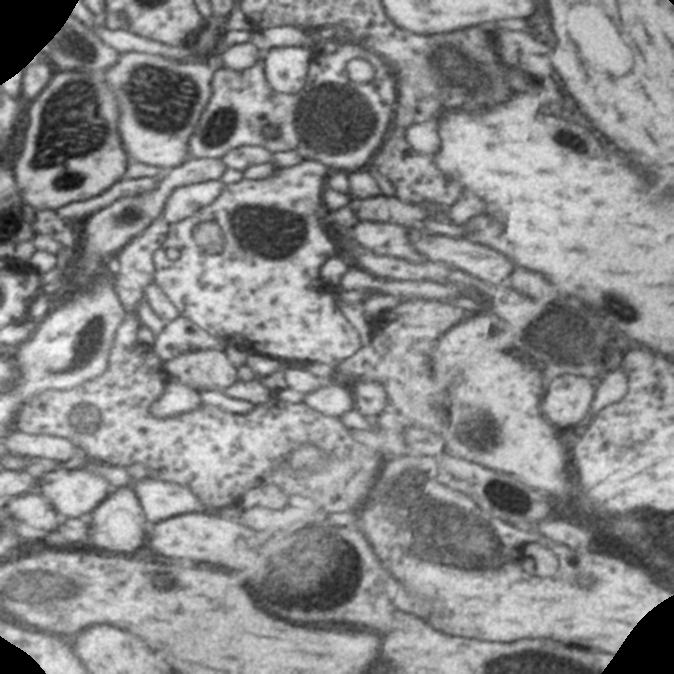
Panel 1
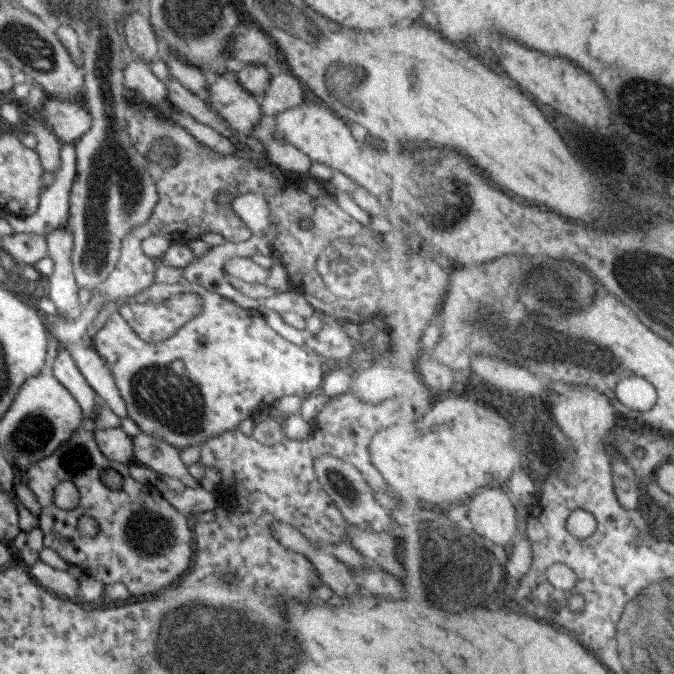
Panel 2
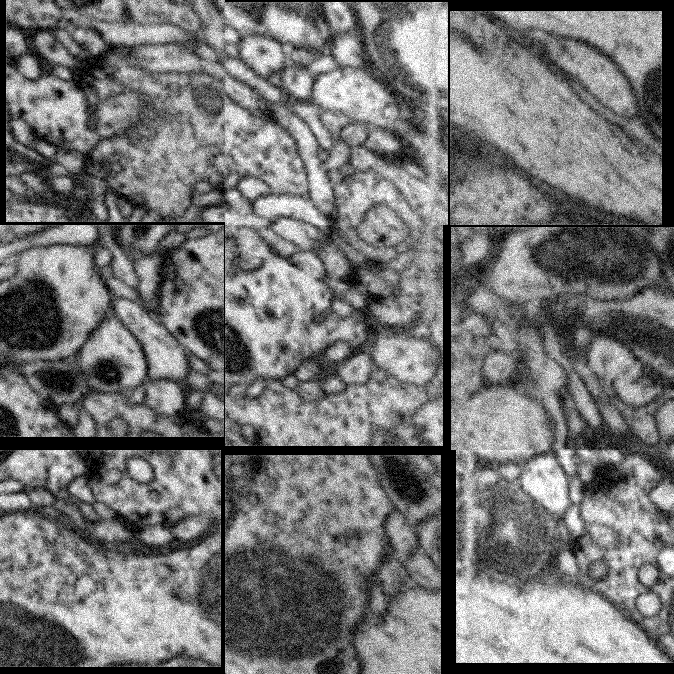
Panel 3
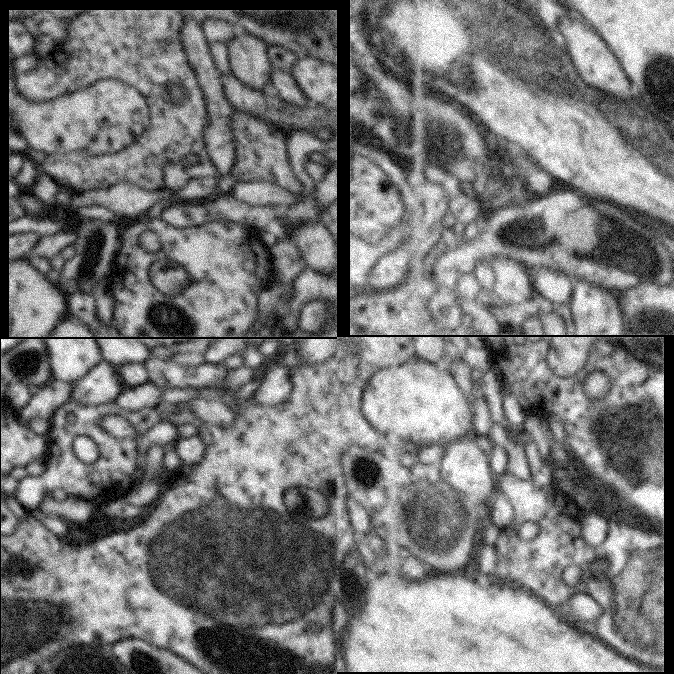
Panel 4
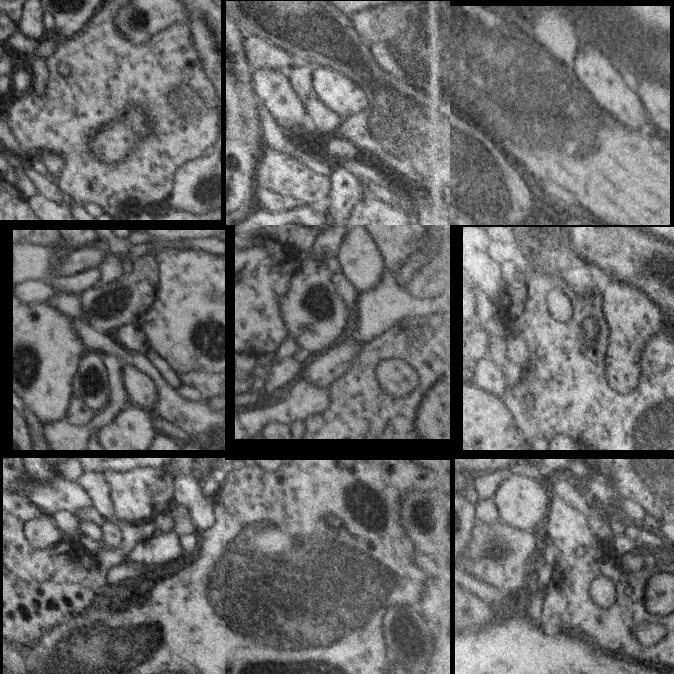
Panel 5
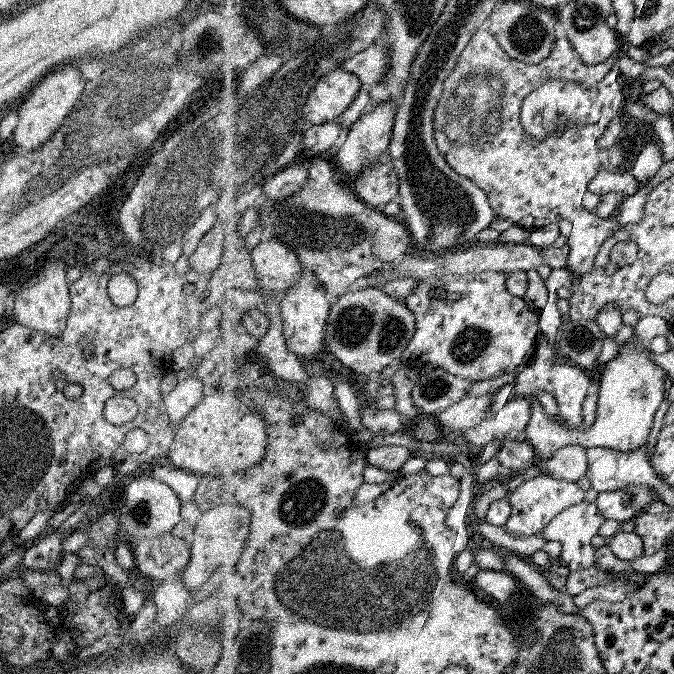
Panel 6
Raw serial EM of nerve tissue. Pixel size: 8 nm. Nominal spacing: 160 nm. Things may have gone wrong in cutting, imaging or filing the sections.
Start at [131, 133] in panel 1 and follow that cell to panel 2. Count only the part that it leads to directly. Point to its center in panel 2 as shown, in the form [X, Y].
[43, 415]

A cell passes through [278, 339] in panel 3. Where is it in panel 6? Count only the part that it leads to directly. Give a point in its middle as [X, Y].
[486, 334]

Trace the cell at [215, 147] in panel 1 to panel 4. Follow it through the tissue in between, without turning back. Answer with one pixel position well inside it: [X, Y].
[105, 481]

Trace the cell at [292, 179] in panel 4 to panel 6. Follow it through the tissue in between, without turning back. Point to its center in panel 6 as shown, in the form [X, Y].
[378, 185]

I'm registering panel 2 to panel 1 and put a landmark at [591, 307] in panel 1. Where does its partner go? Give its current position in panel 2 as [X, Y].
[454, 589]

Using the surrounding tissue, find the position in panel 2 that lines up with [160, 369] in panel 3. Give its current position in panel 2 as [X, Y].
[106, 433]

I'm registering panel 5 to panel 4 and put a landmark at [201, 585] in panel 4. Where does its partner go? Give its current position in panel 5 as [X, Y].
[240, 610]

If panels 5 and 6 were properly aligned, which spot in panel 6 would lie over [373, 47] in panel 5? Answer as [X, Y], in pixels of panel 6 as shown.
[288, 50]

